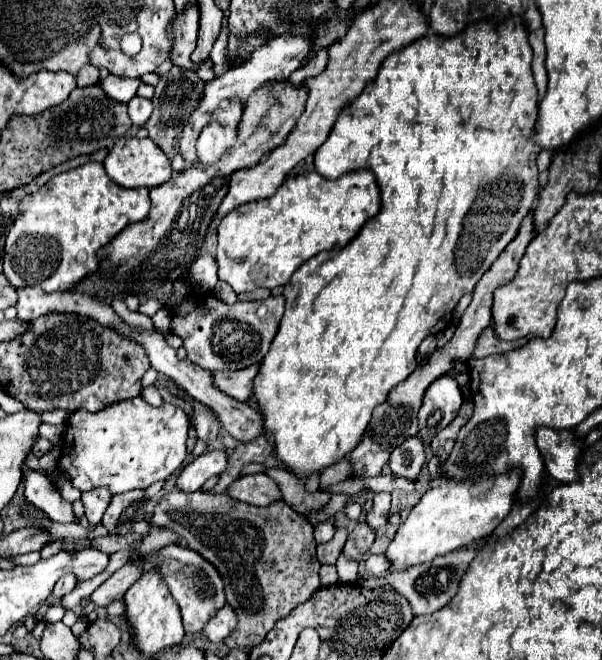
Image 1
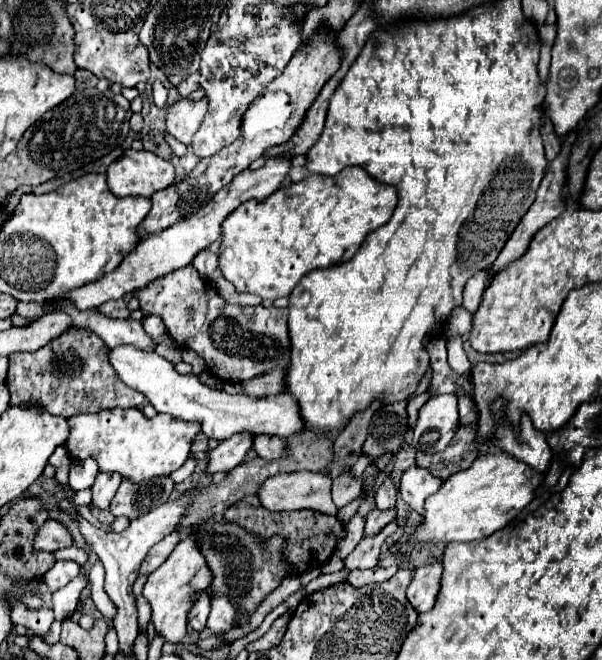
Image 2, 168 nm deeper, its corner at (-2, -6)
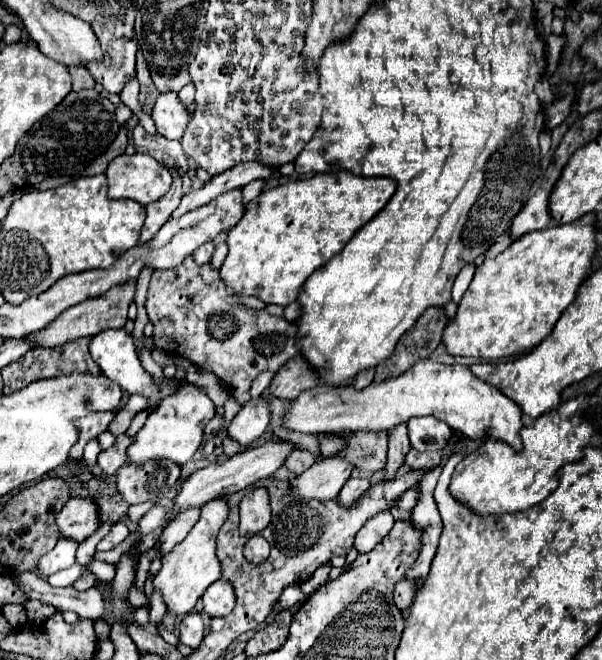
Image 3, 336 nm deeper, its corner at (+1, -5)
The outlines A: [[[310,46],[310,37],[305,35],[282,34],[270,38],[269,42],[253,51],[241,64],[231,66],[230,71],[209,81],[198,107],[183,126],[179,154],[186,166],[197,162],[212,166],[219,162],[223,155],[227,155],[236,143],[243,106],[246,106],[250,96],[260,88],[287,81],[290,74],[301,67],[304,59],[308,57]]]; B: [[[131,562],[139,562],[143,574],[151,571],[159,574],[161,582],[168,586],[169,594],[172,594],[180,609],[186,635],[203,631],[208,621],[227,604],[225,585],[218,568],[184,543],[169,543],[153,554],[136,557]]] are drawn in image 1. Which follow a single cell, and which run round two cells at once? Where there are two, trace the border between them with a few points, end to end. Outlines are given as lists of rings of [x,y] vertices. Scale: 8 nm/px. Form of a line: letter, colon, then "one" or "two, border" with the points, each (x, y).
A: two, border (243, 105), (236, 99), (225, 101), (211, 115), (195, 142), (196, 155), (199, 161)
B: one

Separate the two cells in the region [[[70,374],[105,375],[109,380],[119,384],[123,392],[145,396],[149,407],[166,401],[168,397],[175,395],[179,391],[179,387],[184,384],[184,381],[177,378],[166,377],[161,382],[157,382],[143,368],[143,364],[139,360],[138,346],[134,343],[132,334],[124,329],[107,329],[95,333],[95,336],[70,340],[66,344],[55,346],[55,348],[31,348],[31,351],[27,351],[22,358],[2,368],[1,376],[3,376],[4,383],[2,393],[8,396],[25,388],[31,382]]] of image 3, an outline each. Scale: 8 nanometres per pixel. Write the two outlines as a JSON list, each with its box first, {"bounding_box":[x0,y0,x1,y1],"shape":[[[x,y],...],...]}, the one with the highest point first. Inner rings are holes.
[{"bounding_box":[88,329,184,407],"shape":[[[107,329],[103,332],[95,333],[90,342],[88,352],[92,356],[92,360],[99,366],[102,375],[105,375],[109,380],[119,384],[123,392],[130,395],[141,394],[147,399],[149,407],[159,405],[162,401],[170,396],[175,395],[182,387],[184,381],[177,378],[166,378],[161,382],[157,382],[145,368],[141,360],[139,360],[138,346],[134,343],[132,334],[124,329]]]},{"bounding_box":[2,337,102,395],"shape":[[[92,337],[78,338],[78,340],[70,340],[66,344],[55,346],[55,348],[31,348],[31,351],[27,351],[22,358],[2,368],[3,395],[14,394],[17,390],[21,390],[21,388],[31,384],[31,382],[44,378],[57,378],[58,376],[68,376],[70,374],[102,375],[99,366],[92,360],[92,356],[88,352],[91,339]]]}]

